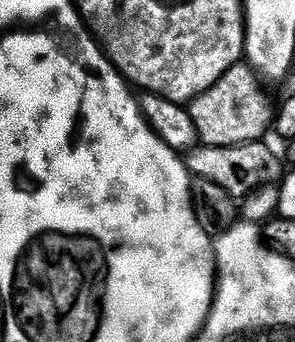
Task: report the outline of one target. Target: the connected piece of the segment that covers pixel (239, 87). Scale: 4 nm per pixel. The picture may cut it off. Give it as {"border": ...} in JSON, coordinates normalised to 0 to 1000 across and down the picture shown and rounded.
{"border":[[[814,187],[776,199],[722,257],[708,257],[681,281],[668,281],[641,301],[641,325],[654,374],[668,380],[668,404],[695,427],[814,427],[834,415],[871,415],[895,401],[902,380],[915,383],[925,368],[922,325],[905,316],[905,287],[878,257],[881,243],[868,234],[861,208],[834,187]]]}

